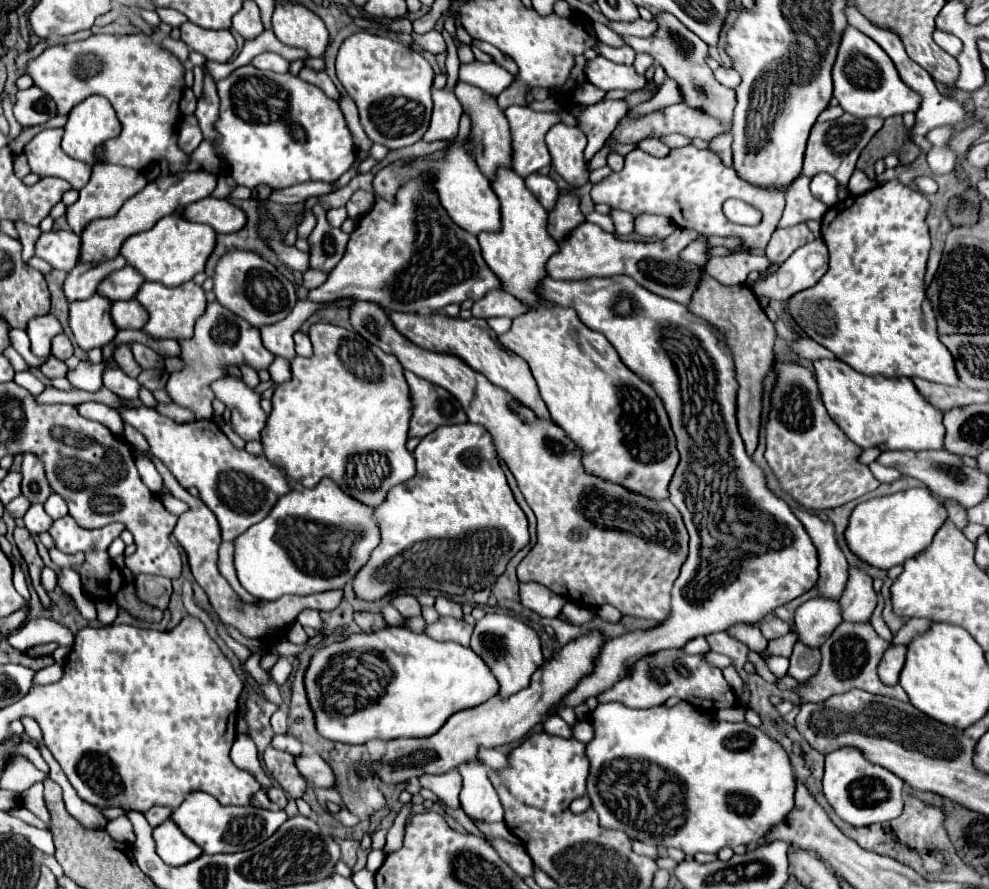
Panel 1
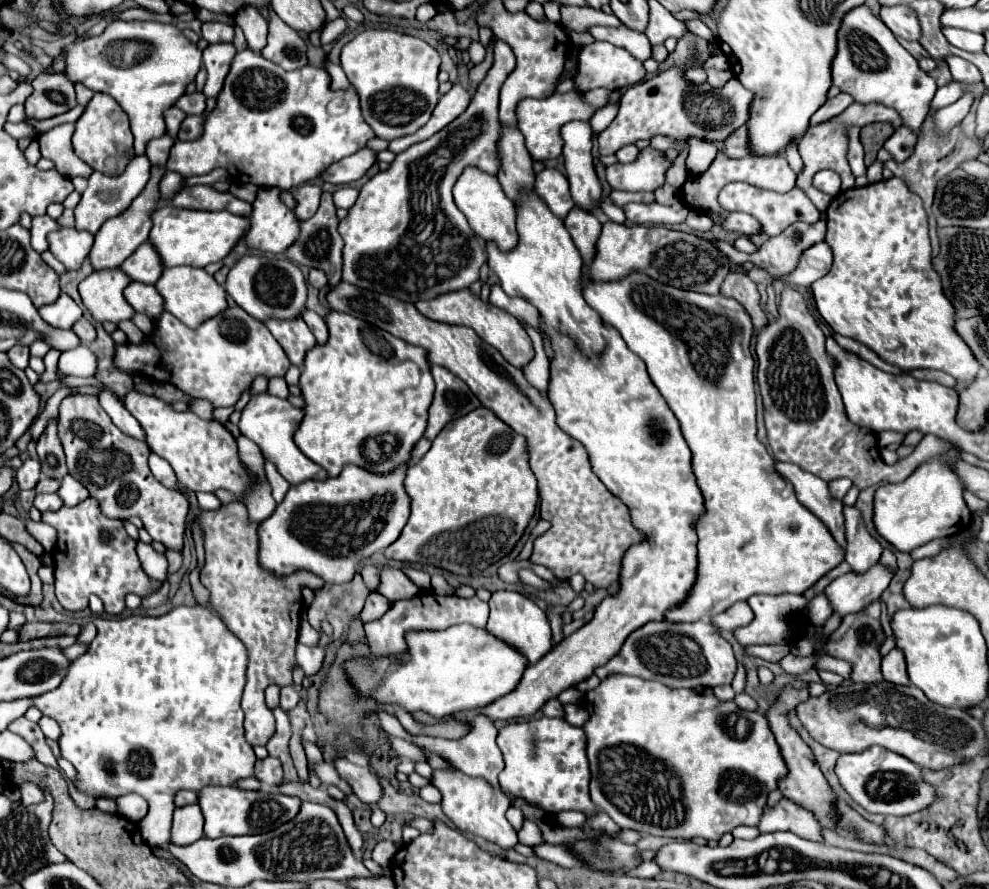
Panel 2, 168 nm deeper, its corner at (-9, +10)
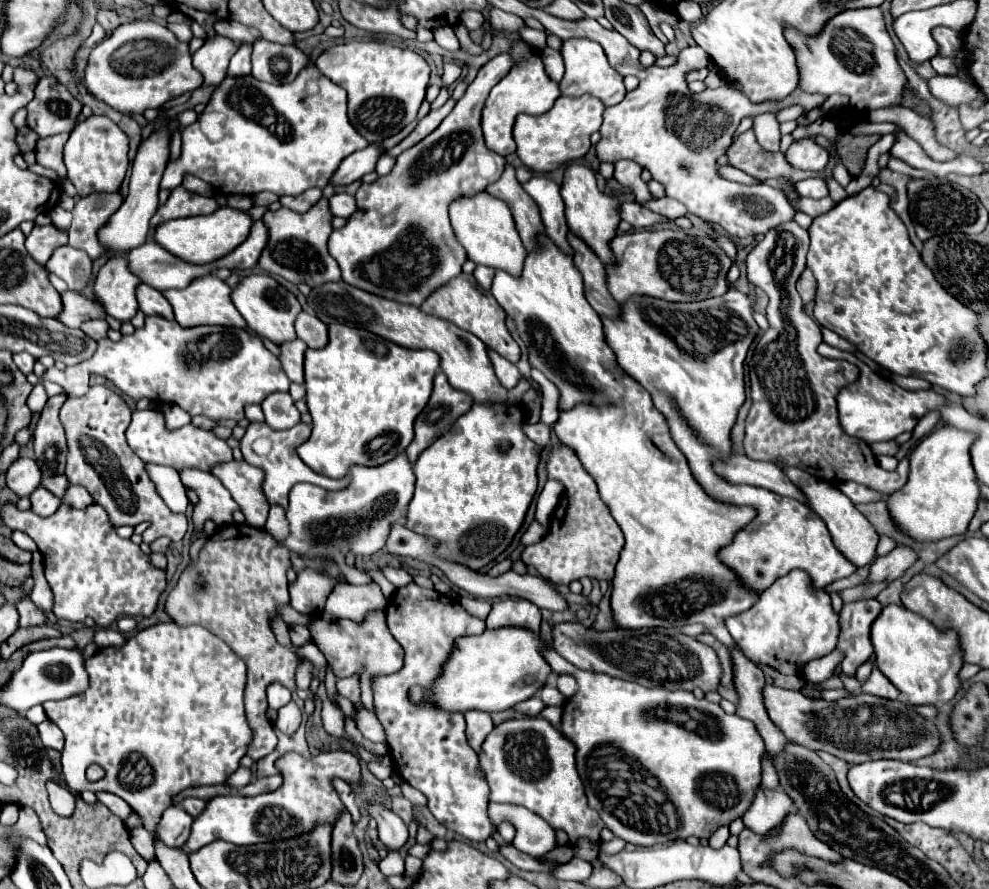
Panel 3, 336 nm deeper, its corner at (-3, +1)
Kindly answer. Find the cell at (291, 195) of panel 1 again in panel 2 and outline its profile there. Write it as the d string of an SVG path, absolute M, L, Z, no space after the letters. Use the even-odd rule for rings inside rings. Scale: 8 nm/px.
M363 148L335 164L331 164L325 172L321 172L319 180L329 184L349 184L359 180L375 162L375 152L369 148Z

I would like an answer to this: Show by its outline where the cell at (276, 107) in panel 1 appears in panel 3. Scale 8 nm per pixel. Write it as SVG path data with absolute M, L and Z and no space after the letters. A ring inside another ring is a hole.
M313 63L289 85L261 83L251 75L241 79L227 77L215 89L207 111L225 115L223 139L209 141L199 123L183 127L181 157L167 163L161 189L171 191L191 173L227 195L257 195L261 191L271 191L279 197L299 195L309 187L323 189L347 155L369 145L347 119L345 89L325 79Z

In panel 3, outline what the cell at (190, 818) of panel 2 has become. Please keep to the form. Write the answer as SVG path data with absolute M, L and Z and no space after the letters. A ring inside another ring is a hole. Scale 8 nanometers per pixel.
M179 805L167 807L157 823L157 835L167 847L179 847L189 837L193 817L181 811Z

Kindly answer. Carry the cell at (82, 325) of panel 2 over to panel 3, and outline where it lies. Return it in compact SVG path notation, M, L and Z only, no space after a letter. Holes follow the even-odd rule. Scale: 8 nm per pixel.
M91 319L91 321L85 321L81 325L81 329L91 337L91 339L101 339L101 337L107 337L107 331L109 331L109 323L105 319Z

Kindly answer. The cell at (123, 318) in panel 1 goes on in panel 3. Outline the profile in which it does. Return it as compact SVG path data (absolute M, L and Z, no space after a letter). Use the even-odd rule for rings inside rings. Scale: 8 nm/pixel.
M141 283L137 287L137 299L139 299L139 309L145 315L161 315L165 319L173 319L173 307L159 289Z

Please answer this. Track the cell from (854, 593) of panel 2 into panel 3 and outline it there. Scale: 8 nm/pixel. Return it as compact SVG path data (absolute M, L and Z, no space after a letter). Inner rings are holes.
M899 545L891 553L877 557L877 561L871 565L871 575L869 583L879 583L879 581L895 581L899 579L913 563L917 561L917 551L911 547Z

